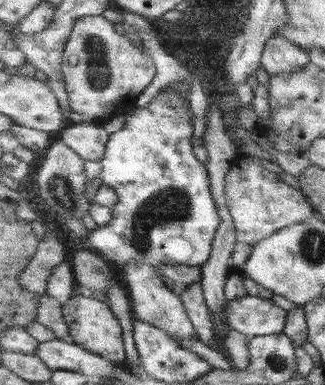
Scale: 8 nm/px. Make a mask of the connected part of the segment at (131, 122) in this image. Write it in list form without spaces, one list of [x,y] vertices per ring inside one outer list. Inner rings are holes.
[[[168,87],[146,107],[136,107],[125,117],[123,128],[110,134],[106,155],[99,161],[103,184],[112,187],[119,198],[113,209],[114,219],[104,227],[90,230],[83,240],[84,246],[110,261],[119,271],[136,261],[157,268],[162,265],[203,266],[210,259],[222,218],[214,202],[207,164],[196,159],[194,145],[190,142],[194,129],[188,97]]]

